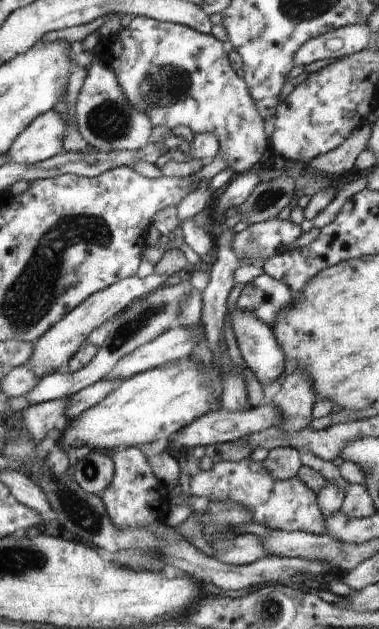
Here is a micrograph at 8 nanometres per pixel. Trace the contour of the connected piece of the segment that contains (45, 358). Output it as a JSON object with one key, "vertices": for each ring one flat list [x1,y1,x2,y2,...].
{"vertices":[[151,274,146,278,140,279,137,276,131,276,130,279,124,279,118,283,114,283,111,287,105,288,103,291,95,292,94,295,87,299,68,314,60,323,51,327,50,331,37,340,34,344,33,358,30,360,30,368,34,370,36,376,43,378,46,375,51,375,53,372,64,372,67,370,69,360,77,354,77,352,89,340,90,333,95,331,95,328,100,328,104,324,108,324,111,319,123,311,126,311,134,302,151,295,155,288,169,280,170,277,165,274]]}

